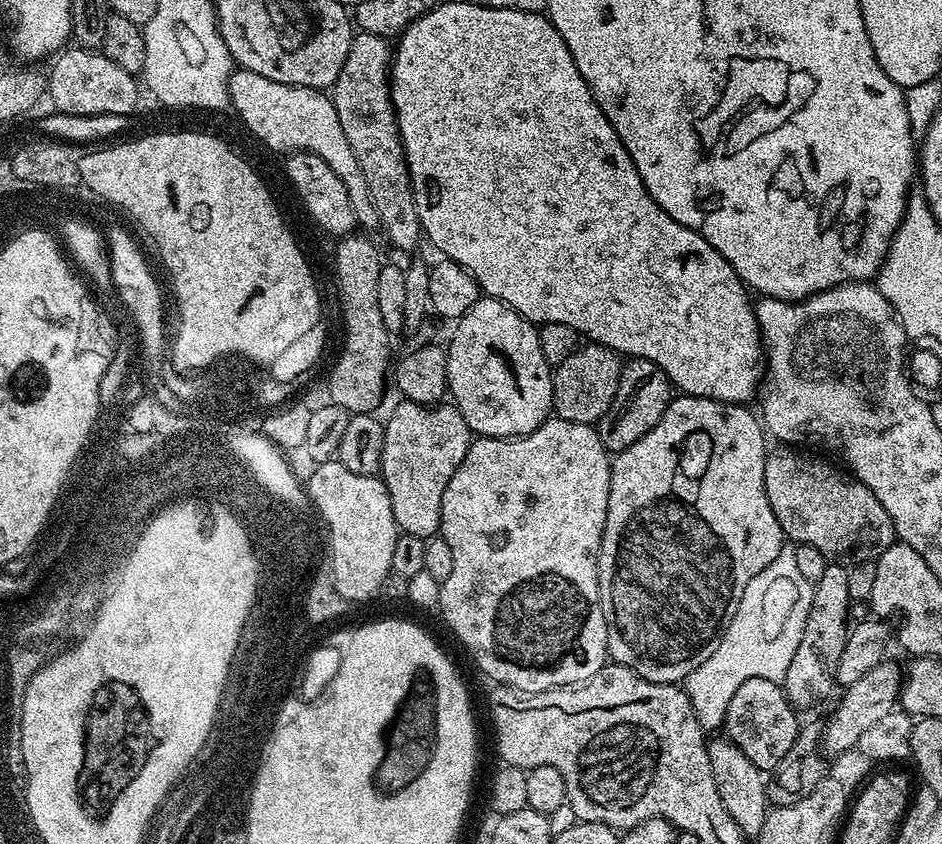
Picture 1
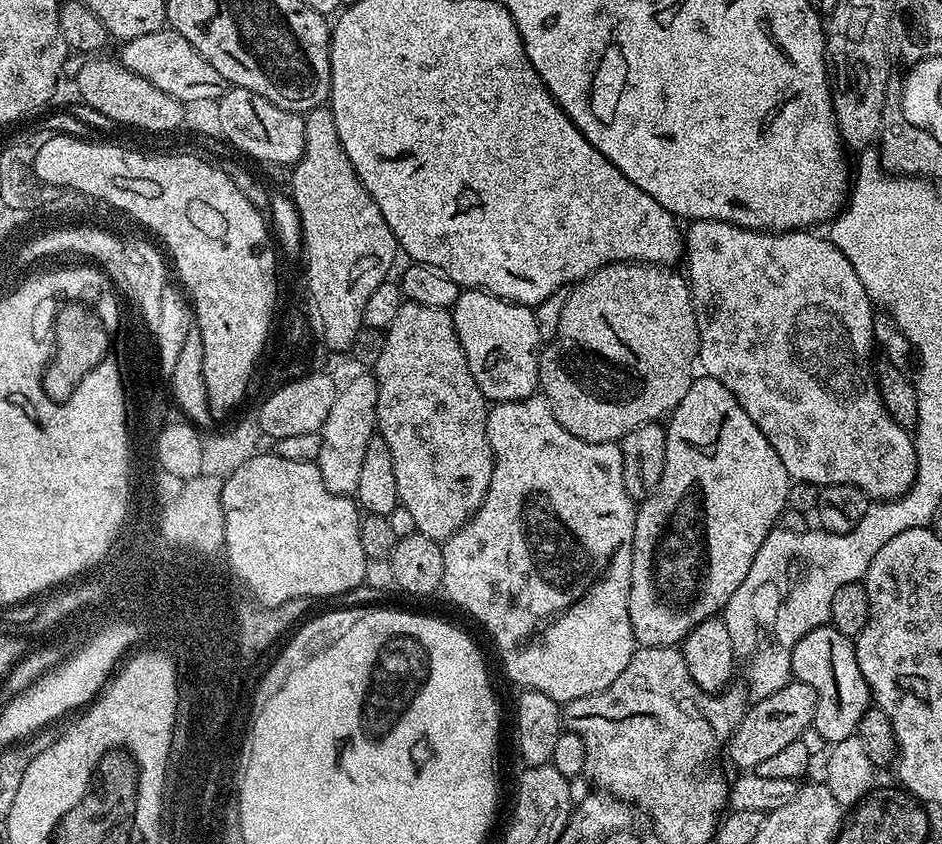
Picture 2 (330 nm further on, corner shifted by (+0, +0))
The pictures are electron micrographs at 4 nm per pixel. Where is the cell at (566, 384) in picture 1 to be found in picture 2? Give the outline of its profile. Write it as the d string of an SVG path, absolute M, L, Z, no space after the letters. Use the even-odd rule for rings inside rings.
M621 262L618 264L608 264L596 272L591 272L585 280L571 285L568 297L566 298L566 306L562 306L562 322L558 322L558 334L554 334L554 338L543 345L540 353L540 383L538 385L539 391L542 393L544 399L548 401L554 418L558 418L560 425L566 430L570 430L570 434L574 434L586 442L594 442L595 444L619 442L623 436L630 434L630 430L638 430L638 426L663 421L665 417L676 409L678 402L682 402L682 398L686 398L686 390L690 390L694 379L692 367L694 369L697 367L698 357L700 355L700 331L698 330L698 322L696 321L696 308L692 305L692 289L689 288L687 279L681 273L679 276L678 273L672 271L676 270L659 264ZM566 338L572 344L586 346L588 350L602 352L608 358L620 362L620 366L626 366L632 372L632 378L630 380L598 380L598 378L596 380L588 380L588 378L578 380L576 372L568 372L566 368L560 366L560 360L566 360Z

